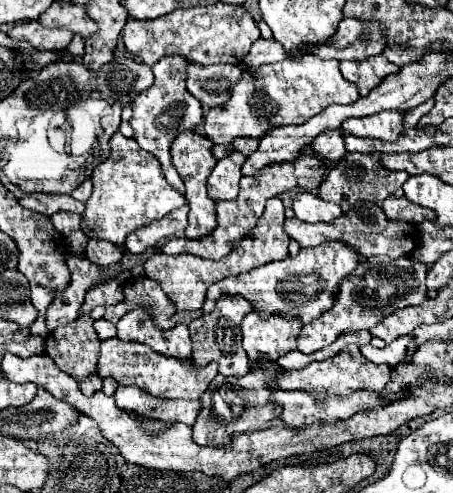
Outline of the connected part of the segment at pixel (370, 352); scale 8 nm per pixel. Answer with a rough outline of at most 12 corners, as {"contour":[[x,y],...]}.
{"contour":[[409,335],[377,349],[363,345],[361,353],[373,363],[395,367],[405,361]]}

